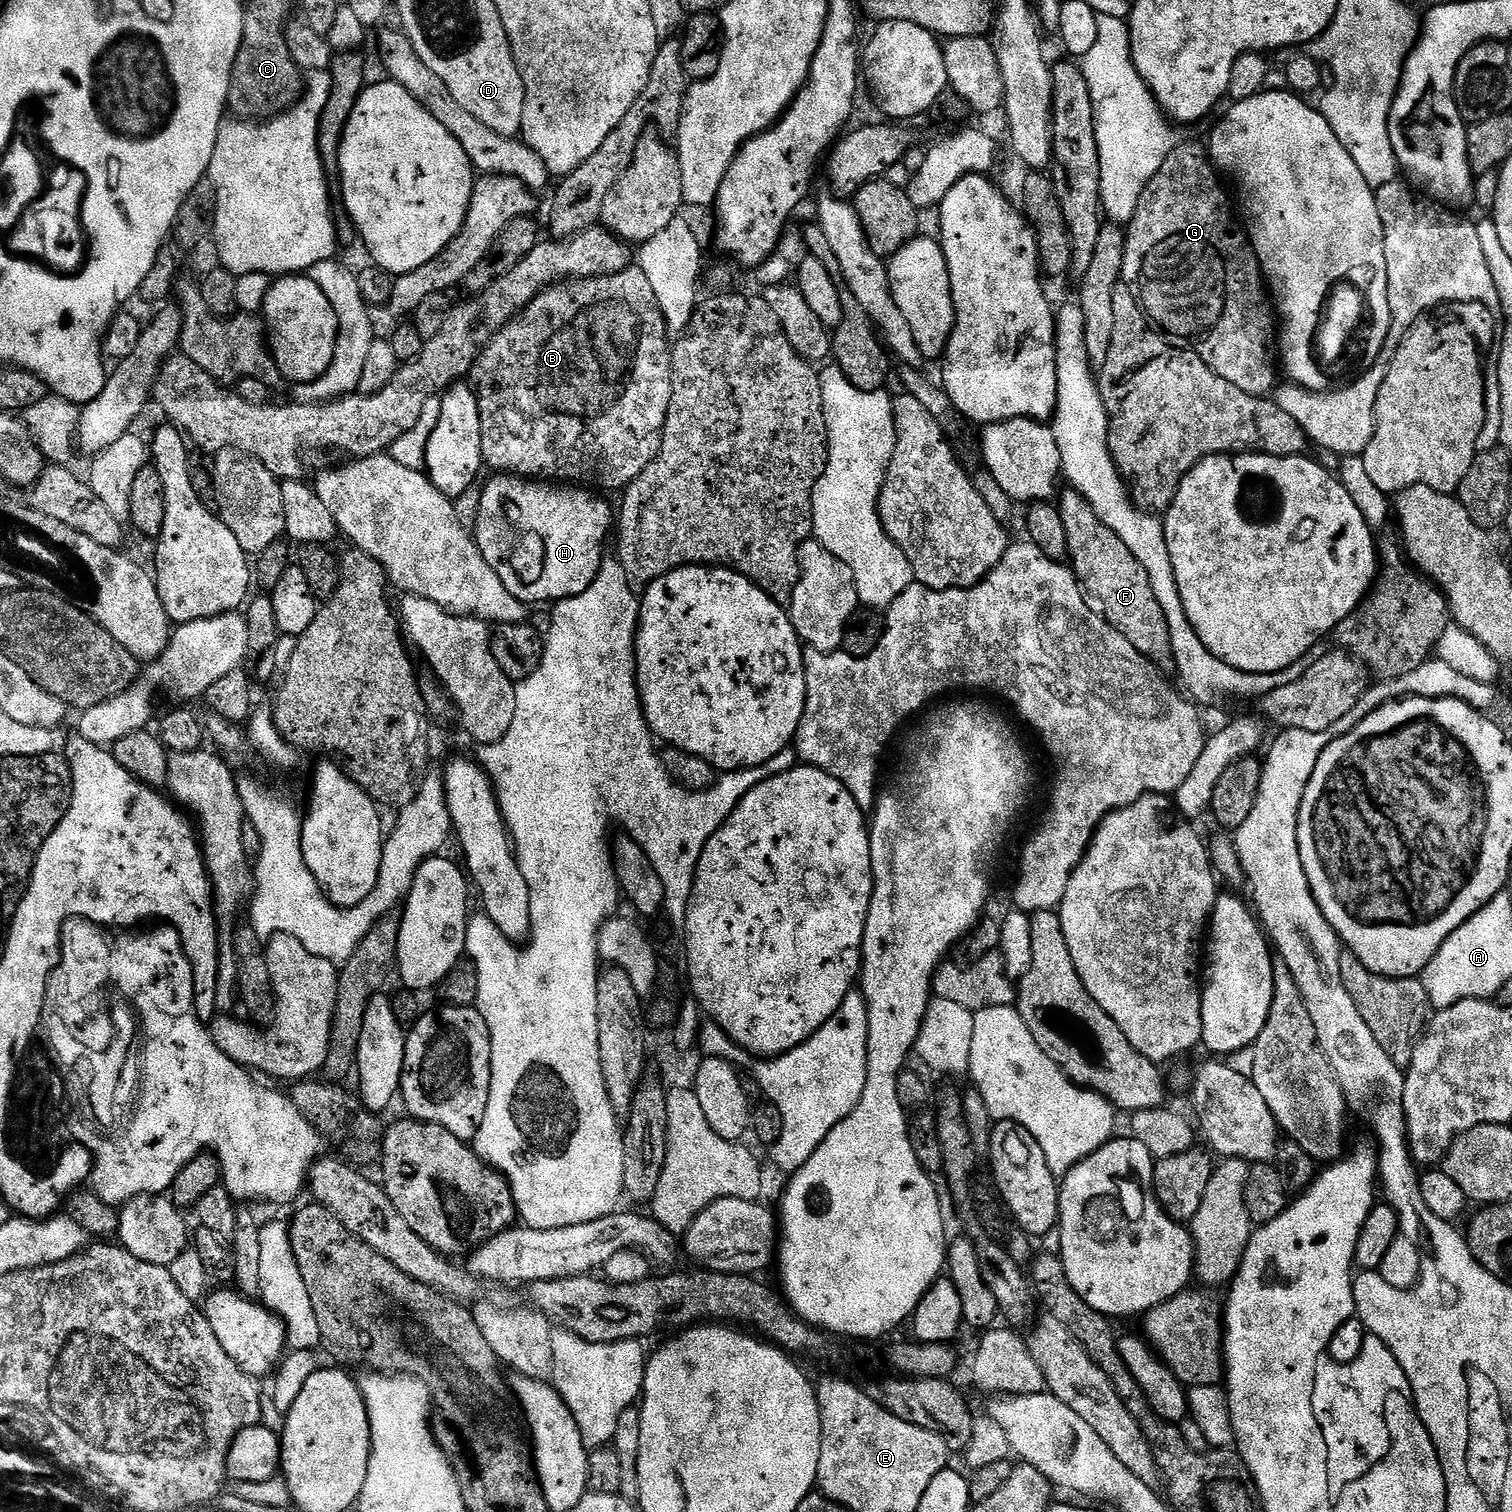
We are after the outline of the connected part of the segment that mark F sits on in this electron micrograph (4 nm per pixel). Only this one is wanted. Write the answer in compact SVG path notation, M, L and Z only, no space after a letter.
M1071 490L1063 492L1059 493L1058 507L1062 523L1066 525L1068 560L1081 588L1093 601L1096 599L1100 603L1099 615L1108 621L1111 628L1118 630L1134 650L1157 666L1171 665L1172 643L1166 618L1162 614L1162 606L1158 606L1158 598L1154 598L1154 586L1150 586L1150 578L1142 562L1138 562L1138 558L1130 554L1126 542L1122 542L1122 538L1118 538L1114 530L1094 514L1082 494Z

